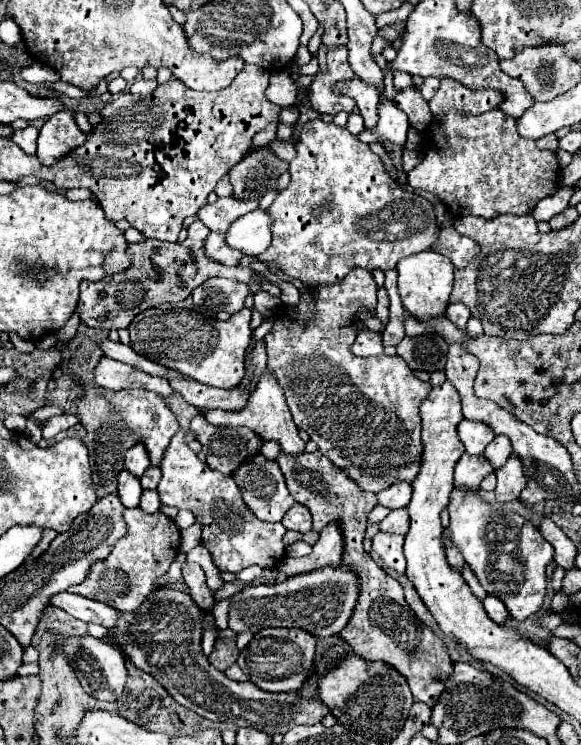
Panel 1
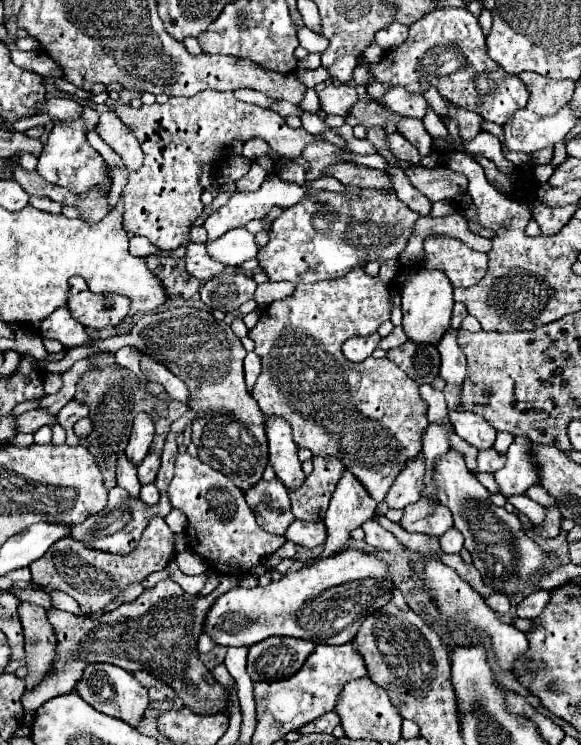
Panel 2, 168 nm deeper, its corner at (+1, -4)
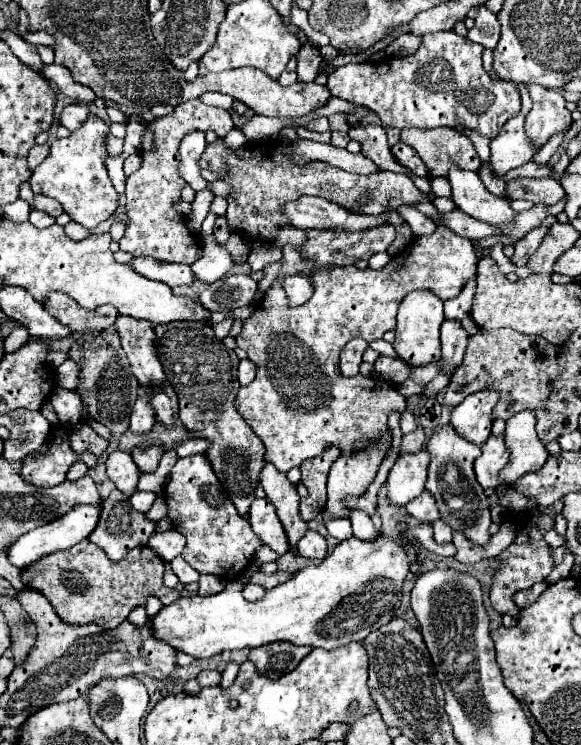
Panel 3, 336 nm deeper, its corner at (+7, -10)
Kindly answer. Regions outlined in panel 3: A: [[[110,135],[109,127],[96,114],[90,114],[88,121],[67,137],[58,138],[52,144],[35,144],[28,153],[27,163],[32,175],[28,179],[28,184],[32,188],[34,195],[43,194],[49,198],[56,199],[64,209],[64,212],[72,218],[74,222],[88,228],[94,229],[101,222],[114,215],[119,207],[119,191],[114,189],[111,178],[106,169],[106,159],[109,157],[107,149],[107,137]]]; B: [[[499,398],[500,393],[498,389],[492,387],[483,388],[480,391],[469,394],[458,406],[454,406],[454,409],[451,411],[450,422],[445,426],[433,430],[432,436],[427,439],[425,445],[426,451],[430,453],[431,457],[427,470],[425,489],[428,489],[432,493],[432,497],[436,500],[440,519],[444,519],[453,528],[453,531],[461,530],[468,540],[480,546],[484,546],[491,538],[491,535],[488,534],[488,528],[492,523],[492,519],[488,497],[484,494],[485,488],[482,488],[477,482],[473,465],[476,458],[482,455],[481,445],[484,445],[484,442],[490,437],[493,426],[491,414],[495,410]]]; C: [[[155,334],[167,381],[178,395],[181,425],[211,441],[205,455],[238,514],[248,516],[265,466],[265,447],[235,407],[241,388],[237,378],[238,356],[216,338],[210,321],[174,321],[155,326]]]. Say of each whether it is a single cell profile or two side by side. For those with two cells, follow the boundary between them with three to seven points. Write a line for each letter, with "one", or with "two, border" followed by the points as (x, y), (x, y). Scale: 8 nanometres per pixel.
A: two, border (51, 144), (47, 155), (33, 171)
B: two, border (449, 422), (462, 436), (480, 445)
C: one

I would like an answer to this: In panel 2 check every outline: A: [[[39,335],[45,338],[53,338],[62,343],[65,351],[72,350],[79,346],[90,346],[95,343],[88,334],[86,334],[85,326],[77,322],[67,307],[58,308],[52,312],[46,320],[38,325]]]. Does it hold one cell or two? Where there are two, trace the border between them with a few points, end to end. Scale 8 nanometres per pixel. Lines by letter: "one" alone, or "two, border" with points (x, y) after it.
A: one

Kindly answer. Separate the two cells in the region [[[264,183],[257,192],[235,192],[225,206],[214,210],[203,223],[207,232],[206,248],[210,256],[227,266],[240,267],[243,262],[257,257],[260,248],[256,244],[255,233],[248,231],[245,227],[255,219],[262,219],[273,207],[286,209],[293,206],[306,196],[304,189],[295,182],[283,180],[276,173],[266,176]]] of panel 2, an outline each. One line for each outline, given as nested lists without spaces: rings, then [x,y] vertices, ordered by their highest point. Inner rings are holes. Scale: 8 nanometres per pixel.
[[[274,172],[268,174],[265,179],[257,192],[232,193],[232,197],[225,206],[214,210],[214,212],[206,218],[203,227],[207,232],[208,241],[216,240],[226,234],[226,232],[233,230],[233,228],[245,226],[252,220],[264,218],[273,207],[279,206],[286,209],[306,196],[306,192],[300,185],[295,182],[283,180]]]
[[[239,226],[238,228],[233,228],[226,234],[220,236],[216,240],[206,241],[207,252],[210,253],[210,256],[214,258],[214,260],[218,260],[218,262],[222,262],[222,264],[226,264],[227,266],[236,266],[240,267],[243,262],[247,260],[253,259],[257,257],[260,248],[258,244],[256,244],[255,233],[252,231],[248,231],[245,226]]]

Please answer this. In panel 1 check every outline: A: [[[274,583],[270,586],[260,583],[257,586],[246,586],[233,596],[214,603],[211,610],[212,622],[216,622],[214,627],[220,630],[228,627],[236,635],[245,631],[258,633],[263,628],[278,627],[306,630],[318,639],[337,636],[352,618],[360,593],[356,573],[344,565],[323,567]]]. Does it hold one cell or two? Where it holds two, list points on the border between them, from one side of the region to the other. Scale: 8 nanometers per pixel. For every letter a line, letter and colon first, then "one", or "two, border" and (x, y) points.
A: two, border (230, 597), (230, 608), (227, 617), (228, 627)

